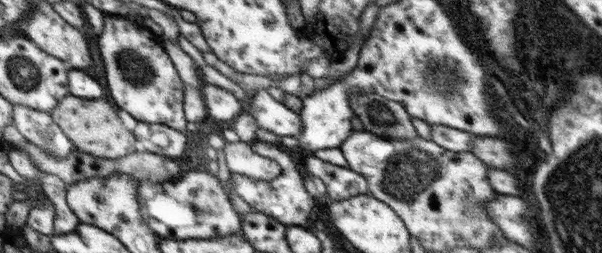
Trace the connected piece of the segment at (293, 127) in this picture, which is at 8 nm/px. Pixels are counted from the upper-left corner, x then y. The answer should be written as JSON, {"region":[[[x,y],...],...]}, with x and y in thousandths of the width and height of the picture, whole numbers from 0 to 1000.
{"region":[[[429,356],[415,395],[415,411],[405,419],[407,443],[422,462],[427,494],[458,526],[462,538],[497,542],[502,478],[497,451],[482,435],[470,407],[455,395],[444,356]]]}

